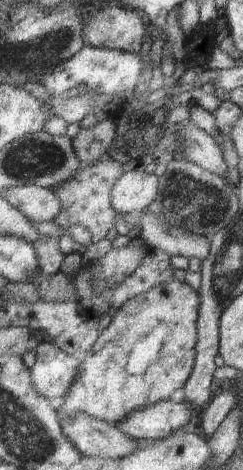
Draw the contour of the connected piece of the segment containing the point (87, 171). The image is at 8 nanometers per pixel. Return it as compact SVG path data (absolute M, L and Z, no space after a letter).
M109 157L91 165L81 165L68 181L53 188L62 205L61 213L54 217L54 224L66 230L72 225L80 225L89 233L91 242L94 243L107 237L113 229L113 218L122 216L115 209L111 198L113 188L123 174L122 164Z

